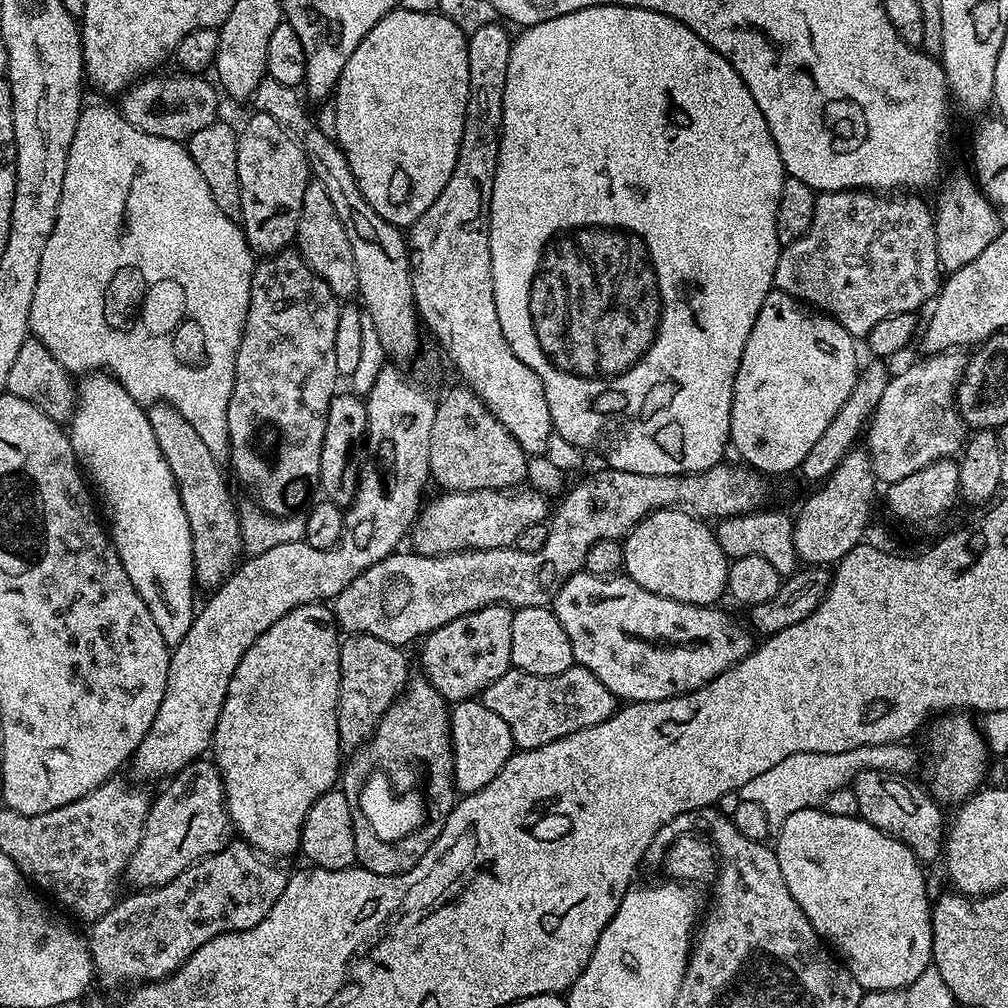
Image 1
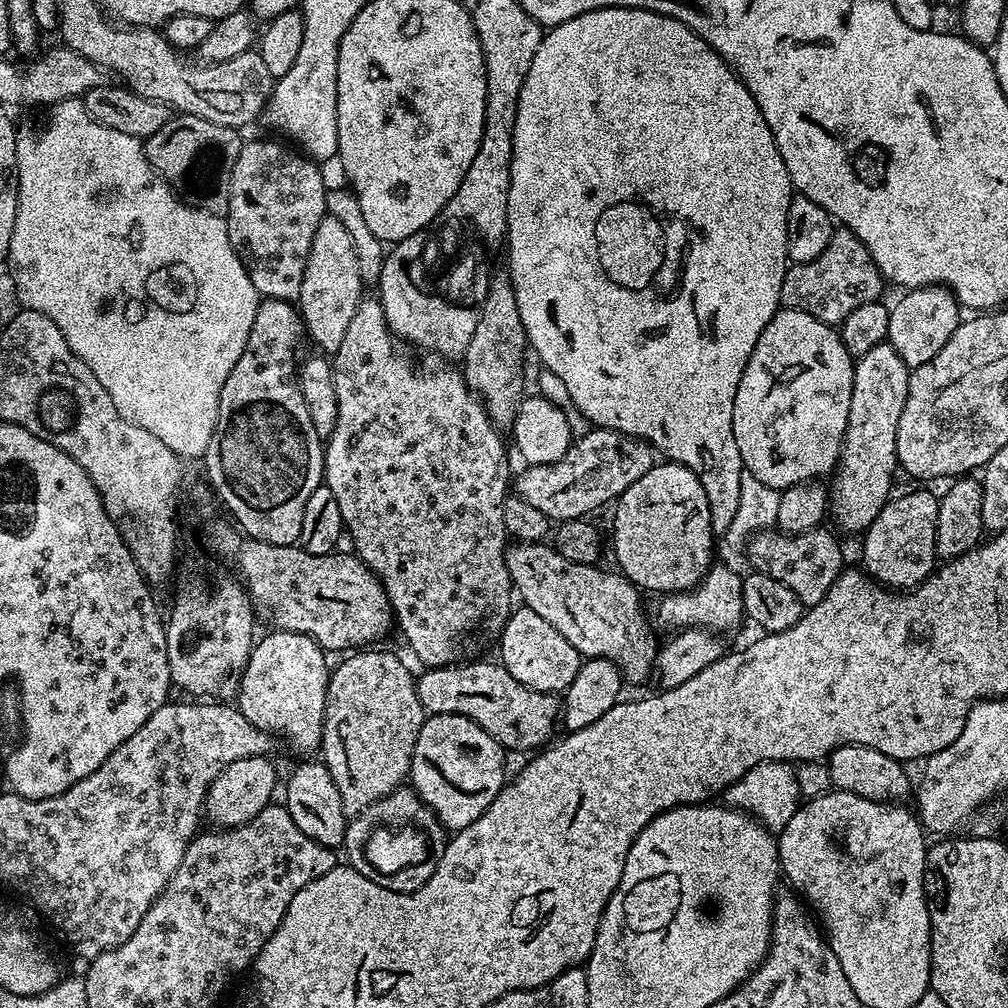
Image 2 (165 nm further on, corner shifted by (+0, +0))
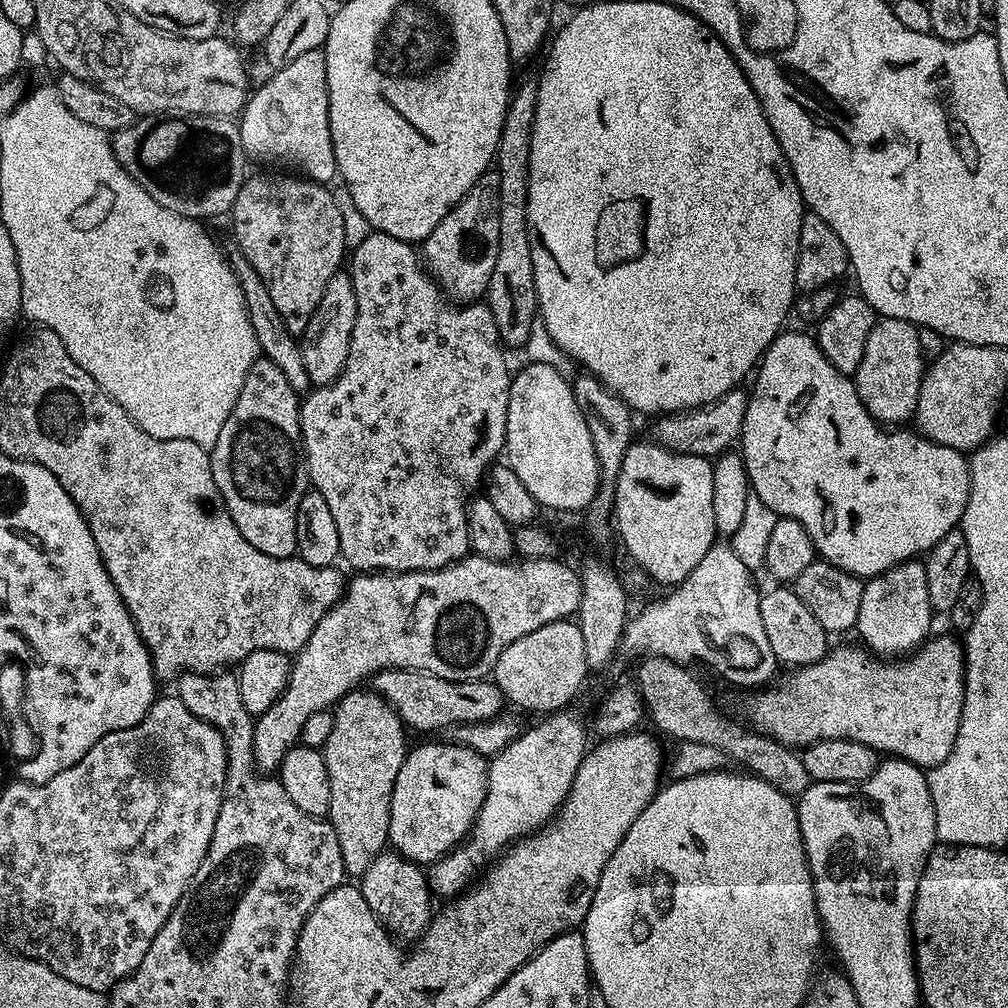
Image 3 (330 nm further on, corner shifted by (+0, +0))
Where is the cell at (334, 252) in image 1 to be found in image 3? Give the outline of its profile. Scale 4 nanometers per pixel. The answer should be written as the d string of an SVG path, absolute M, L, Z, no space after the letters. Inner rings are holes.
M341 270L326 282L326 290L322 290L322 300L310 318L306 330L299 341L302 362L306 362L308 383L312 386L329 384L339 378L344 369L346 354L350 354L350 334L354 334L354 318L358 314L358 298L354 298L352 277Z

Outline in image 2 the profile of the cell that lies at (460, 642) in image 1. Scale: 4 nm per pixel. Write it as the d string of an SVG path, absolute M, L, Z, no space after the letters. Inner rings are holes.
M361 299L358 310L354 310L354 319L346 329L346 338L342 338L342 346L338 346L338 350L331 357L334 394L338 396L338 420L334 422L334 430L324 444L322 484L330 490L330 494L334 494L334 498L338 498L338 510L342 510L347 539L352 539L352 544L356 547L353 548L355 555L380 579L380 585L386 590L388 600L392 603L395 623L398 628L400 624L400 632L404 635L409 650L424 663L425 669L444 668L447 664L459 664L467 657L464 655L472 648L472 640L468 637L471 632L485 628L492 634L499 633L513 607L514 589L510 570L504 561L506 533L502 522L504 498L510 492L508 452L504 449L503 438L500 437L503 436L501 429L493 424L484 403L465 382L463 371L456 366L419 368L412 364L412 356L407 352L409 349L389 330L379 299L368 299Z

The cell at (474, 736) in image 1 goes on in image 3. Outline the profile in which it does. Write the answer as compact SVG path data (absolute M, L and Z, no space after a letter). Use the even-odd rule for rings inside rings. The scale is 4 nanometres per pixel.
M443 743L420 744L407 753L389 806L391 847L421 866L447 856L467 837L488 789L489 761L461 744Z

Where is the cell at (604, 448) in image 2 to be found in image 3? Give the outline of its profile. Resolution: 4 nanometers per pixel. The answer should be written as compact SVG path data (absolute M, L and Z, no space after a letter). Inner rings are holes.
M740 386L731 388L722 394L722 398L703 408L661 415L657 419L660 421L652 428L651 439L662 447L669 448L671 452L681 452L687 456L719 457L739 441L747 405L748 392Z

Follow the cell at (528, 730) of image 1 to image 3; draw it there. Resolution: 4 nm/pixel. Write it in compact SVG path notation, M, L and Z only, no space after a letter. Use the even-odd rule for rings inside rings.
M387 668L385 672L378 672L375 676L371 677L370 684L375 693L400 716L400 720L405 726L409 729L417 728L420 732L436 732L439 728L447 730L456 727L457 724L473 724L474 722L482 722L483 720L493 720L494 717L501 715L506 708L506 701L504 695L500 693L500 688L488 678L483 680L447 680L446 678L431 676L429 672L413 672L407 668Z

